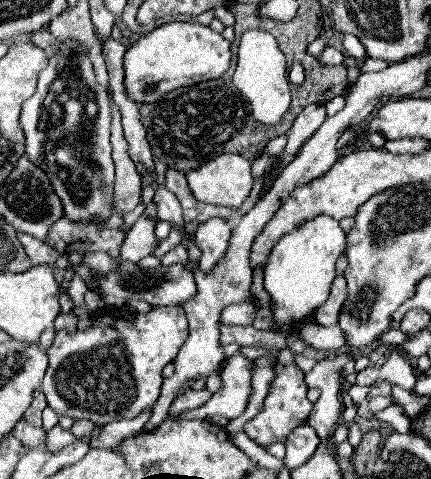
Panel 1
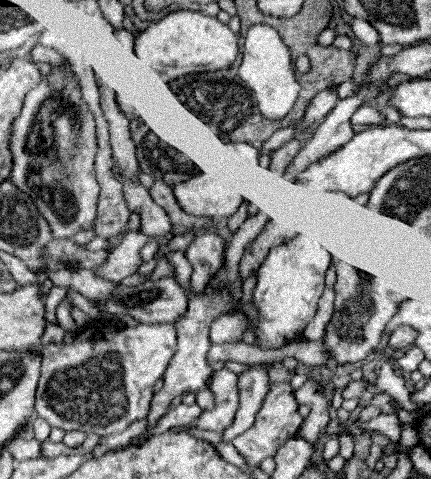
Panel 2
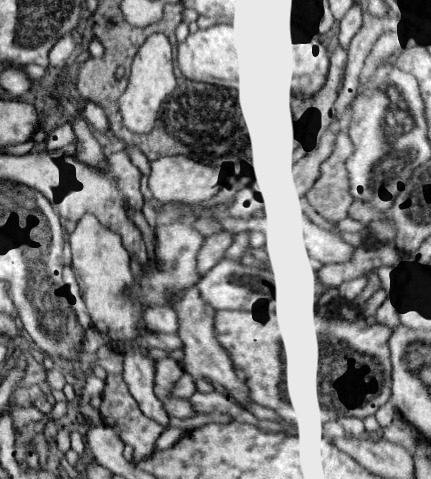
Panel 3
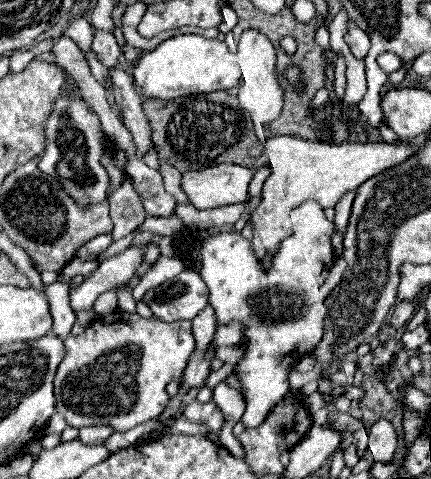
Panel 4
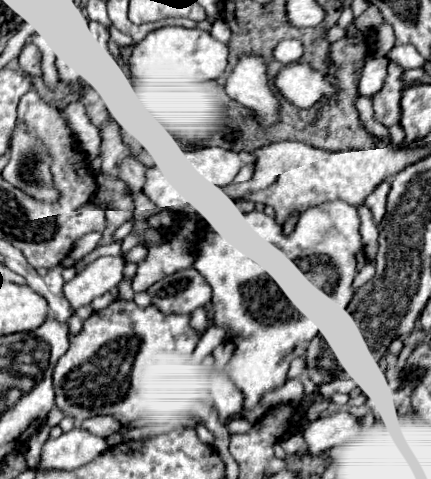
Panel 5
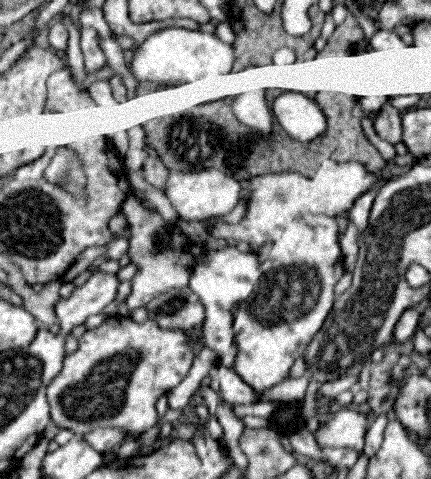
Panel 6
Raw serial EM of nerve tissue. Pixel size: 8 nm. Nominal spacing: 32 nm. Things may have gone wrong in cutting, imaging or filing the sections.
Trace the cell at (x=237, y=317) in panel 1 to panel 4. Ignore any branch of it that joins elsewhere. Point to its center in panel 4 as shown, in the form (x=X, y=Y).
(x=228, y=335)

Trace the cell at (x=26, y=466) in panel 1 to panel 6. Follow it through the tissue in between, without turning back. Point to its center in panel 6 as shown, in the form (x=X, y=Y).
(x=76, y=459)

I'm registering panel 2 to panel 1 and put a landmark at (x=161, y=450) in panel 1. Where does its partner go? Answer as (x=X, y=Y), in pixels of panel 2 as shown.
(x=152, y=464)

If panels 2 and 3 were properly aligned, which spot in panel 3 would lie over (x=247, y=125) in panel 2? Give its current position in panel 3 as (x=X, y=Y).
(x=163, y=137)

